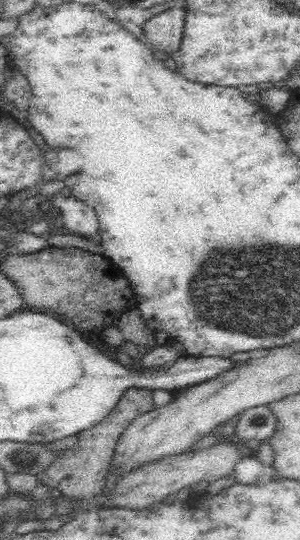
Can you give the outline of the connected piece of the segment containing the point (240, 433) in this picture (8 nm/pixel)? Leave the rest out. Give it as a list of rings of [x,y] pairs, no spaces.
[[[268,404],[250,407],[239,414],[239,421],[235,425],[235,440],[247,439],[265,440],[275,431],[276,415]]]

